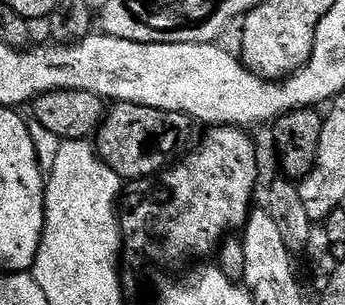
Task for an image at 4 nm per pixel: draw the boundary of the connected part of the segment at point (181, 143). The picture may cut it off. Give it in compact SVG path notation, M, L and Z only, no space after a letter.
M116 102L105 111L104 121L96 129L94 147L100 155L100 160L106 162L106 166L110 166L110 170L114 170L114 174L118 174L121 181L141 180L147 176L156 176L160 172L165 172L189 151L190 145L193 143L192 127L194 127L192 117L183 116L181 112L158 110L141 104Z

